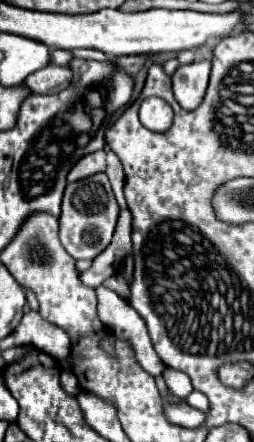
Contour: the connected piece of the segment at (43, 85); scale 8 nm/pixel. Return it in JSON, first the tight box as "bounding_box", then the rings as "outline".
{"bounding_box":[25,64,73,94],"outline":[[[49,64],[37,72],[33,72],[27,80],[25,86],[31,88],[33,94],[57,94],[65,90],[73,80],[73,70],[69,66],[57,66]]]}

